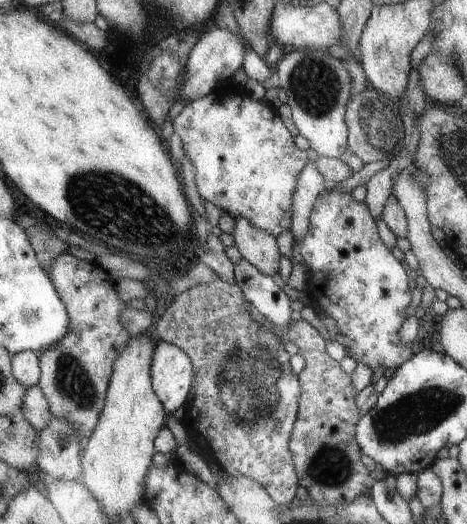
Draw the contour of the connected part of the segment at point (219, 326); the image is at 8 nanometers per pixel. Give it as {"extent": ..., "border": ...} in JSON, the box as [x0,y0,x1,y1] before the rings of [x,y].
{"extent":[152,278,301,505],"border":[[[218,278],[216,281],[207,282],[205,284],[195,284],[191,288],[187,289],[181,295],[174,297],[174,300],[168,305],[162,306],[155,319],[152,331],[154,335],[159,337],[162,342],[168,342],[176,344],[182,351],[188,353],[188,356],[192,357],[193,367],[198,371],[196,373],[196,384],[194,384],[195,394],[190,403],[187,404],[185,416],[182,420],[183,425],[188,437],[198,446],[198,448],[205,454],[209,455],[212,461],[217,464],[221,470],[226,472],[233,479],[237,477],[249,477],[253,481],[257,481],[263,488],[267,489],[272,499],[275,499],[280,505],[291,505],[291,501],[295,499],[295,491],[297,491],[297,485],[299,485],[299,479],[297,479],[297,473],[295,473],[295,467],[293,465],[293,459],[291,451],[289,450],[289,441],[291,439],[291,433],[295,427],[295,421],[297,421],[297,413],[299,413],[299,401],[301,401],[301,383],[300,376],[292,368],[290,356],[284,349],[286,342],[277,337],[275,333],[265,329],[259,321],[253,319],[253,315],[249,313],[249,303],[244,297],[242,290],[236,285],[236,283],[228,283]]]}

